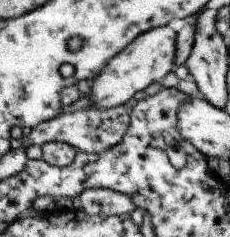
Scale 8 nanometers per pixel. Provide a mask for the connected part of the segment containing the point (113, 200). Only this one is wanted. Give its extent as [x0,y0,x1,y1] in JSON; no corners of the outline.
[67,188,137,215]

